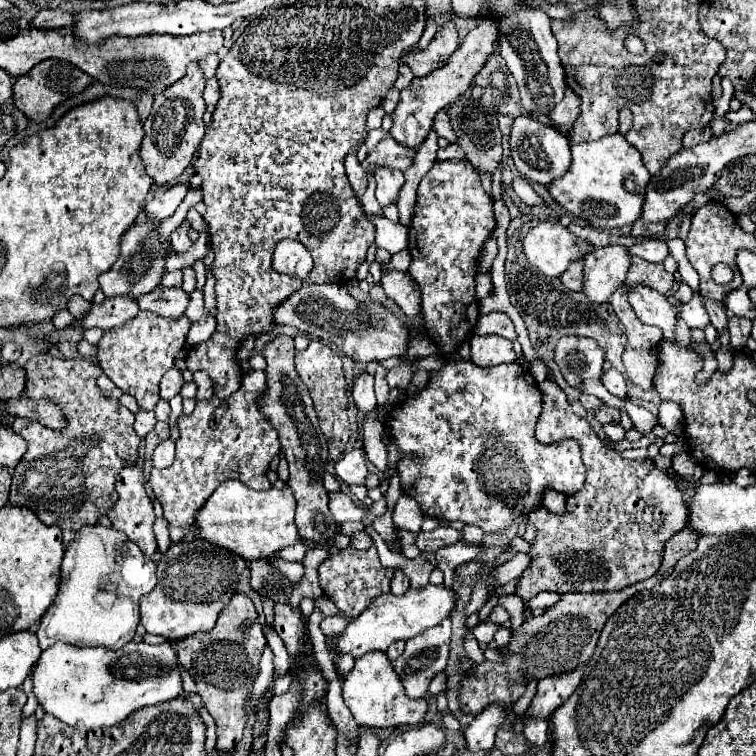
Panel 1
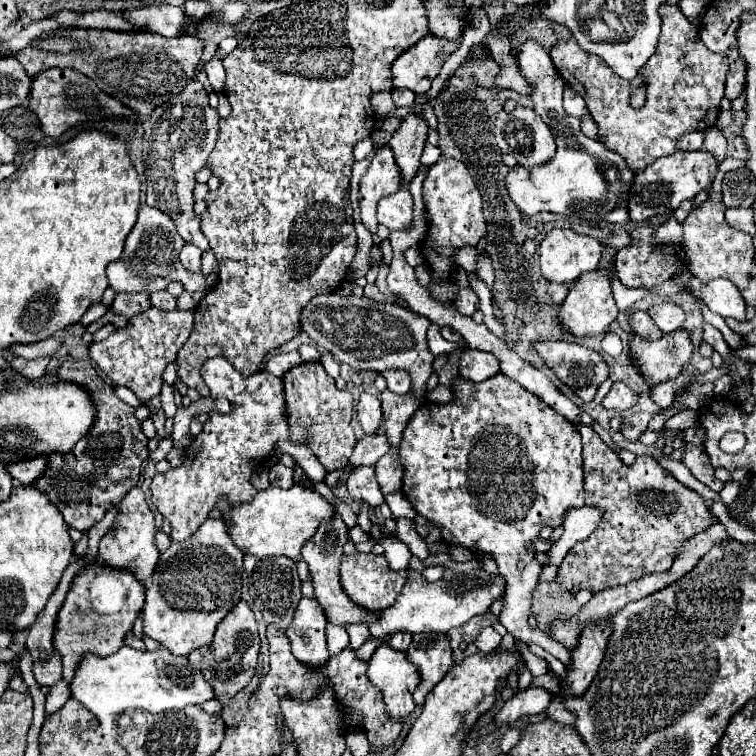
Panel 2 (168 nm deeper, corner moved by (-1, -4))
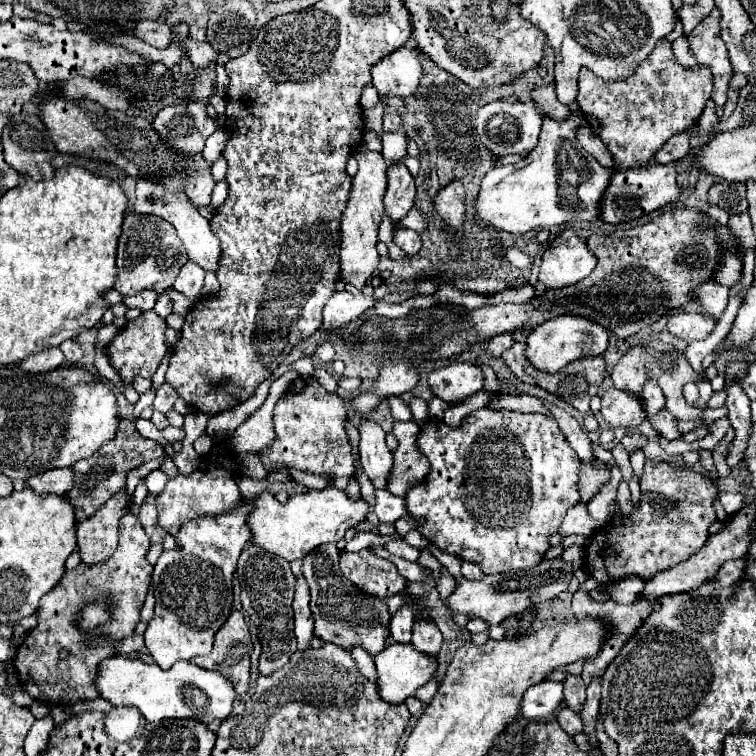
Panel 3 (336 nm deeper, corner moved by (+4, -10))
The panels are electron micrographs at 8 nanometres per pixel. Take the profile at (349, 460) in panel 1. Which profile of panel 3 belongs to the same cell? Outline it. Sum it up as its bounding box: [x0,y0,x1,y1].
[374,490,408,524]

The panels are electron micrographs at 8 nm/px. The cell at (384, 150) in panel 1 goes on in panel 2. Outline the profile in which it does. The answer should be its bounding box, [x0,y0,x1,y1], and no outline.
[359,146,403,232]

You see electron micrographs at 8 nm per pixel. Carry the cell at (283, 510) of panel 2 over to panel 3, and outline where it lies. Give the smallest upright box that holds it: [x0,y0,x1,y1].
[248,488,368,560]

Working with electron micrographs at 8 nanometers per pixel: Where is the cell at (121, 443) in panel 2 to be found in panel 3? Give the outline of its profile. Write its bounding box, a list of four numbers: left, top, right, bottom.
[68,418,164,520]

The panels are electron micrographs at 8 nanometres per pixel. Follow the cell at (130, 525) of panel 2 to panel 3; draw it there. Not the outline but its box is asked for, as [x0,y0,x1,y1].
[14,512,152,704]

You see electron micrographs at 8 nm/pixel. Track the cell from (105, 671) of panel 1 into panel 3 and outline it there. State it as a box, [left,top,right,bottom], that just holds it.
[96,656,236,724]

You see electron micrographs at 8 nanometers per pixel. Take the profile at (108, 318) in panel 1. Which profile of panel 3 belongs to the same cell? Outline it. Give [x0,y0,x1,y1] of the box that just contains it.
[124,290,158,310]

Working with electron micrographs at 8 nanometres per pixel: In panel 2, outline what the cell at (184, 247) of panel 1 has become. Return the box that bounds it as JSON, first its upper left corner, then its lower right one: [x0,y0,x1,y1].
[179,242,201,272]

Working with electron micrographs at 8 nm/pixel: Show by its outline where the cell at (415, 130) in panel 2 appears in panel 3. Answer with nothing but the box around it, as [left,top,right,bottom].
[384,162,416,222]

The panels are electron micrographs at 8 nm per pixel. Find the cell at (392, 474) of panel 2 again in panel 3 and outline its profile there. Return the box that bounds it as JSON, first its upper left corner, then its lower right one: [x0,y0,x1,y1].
[388,422,430,496]

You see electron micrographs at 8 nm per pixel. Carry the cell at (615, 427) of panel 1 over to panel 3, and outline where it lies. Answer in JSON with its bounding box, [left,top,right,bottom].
[720,492,744,516]

